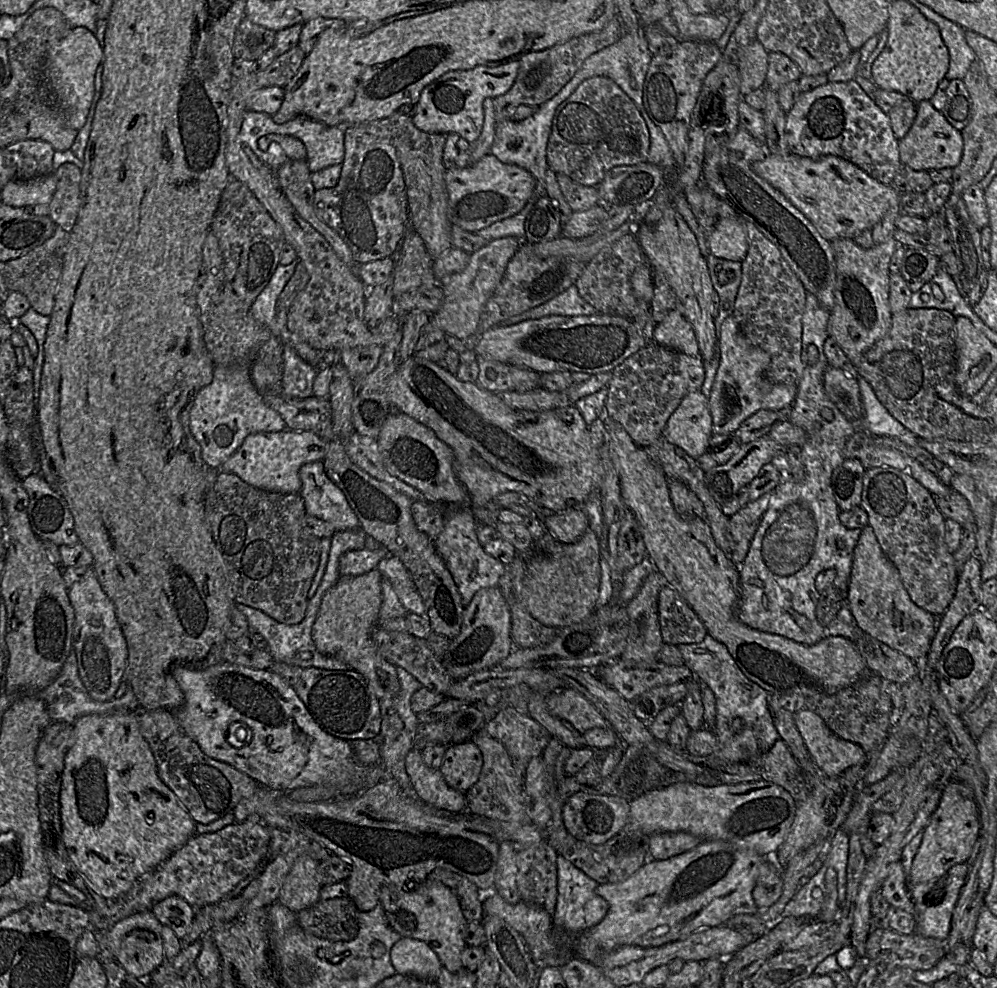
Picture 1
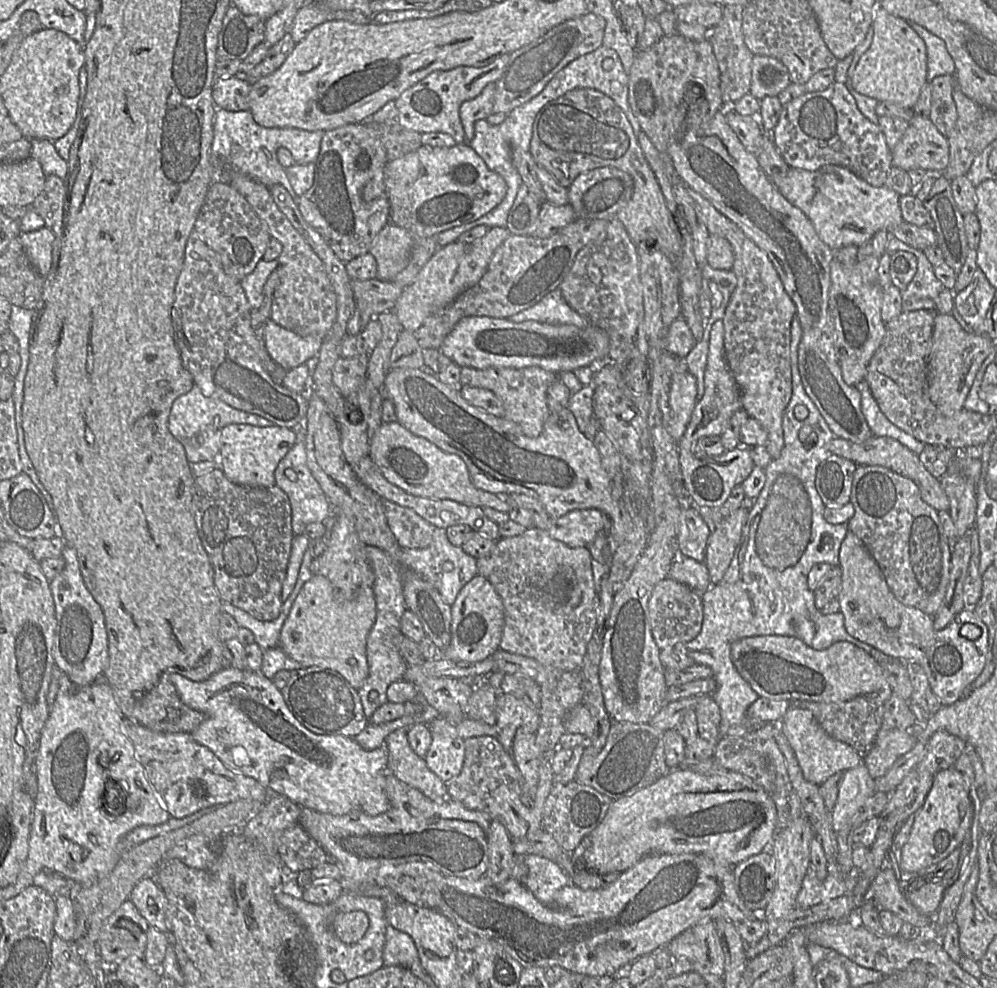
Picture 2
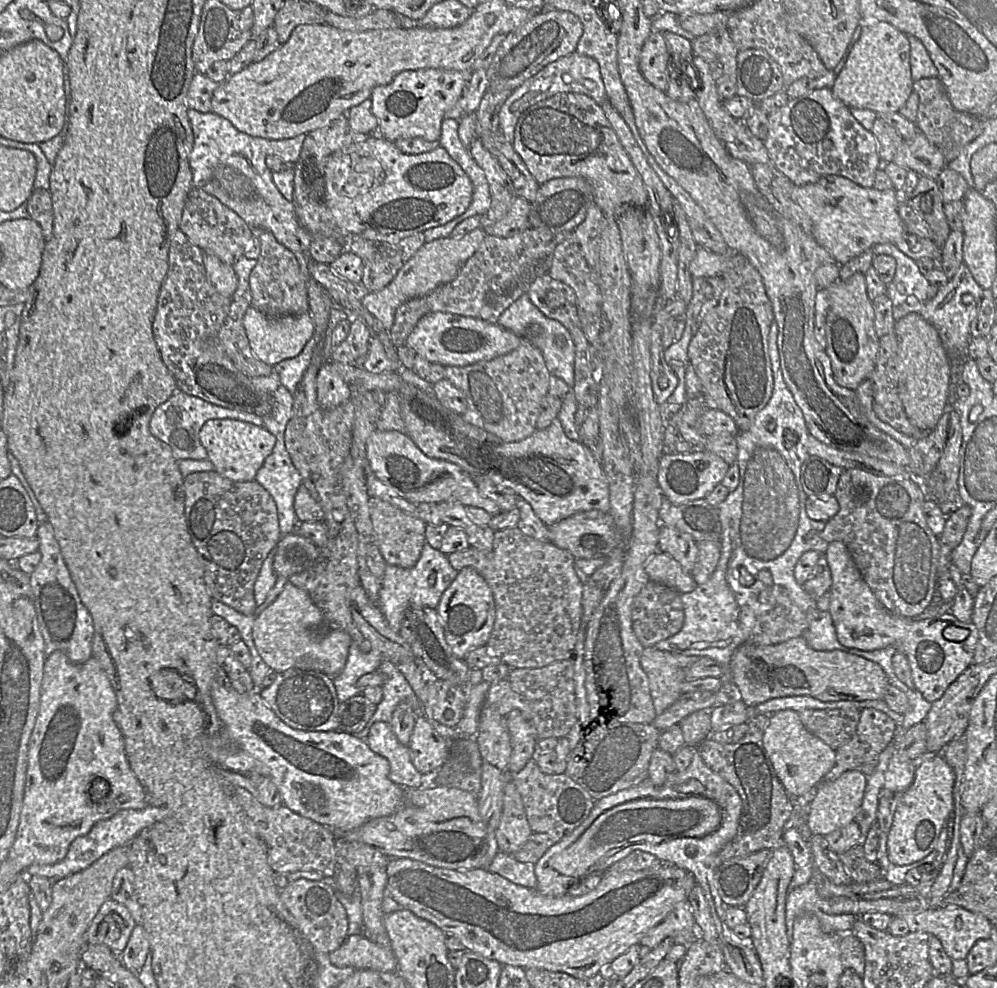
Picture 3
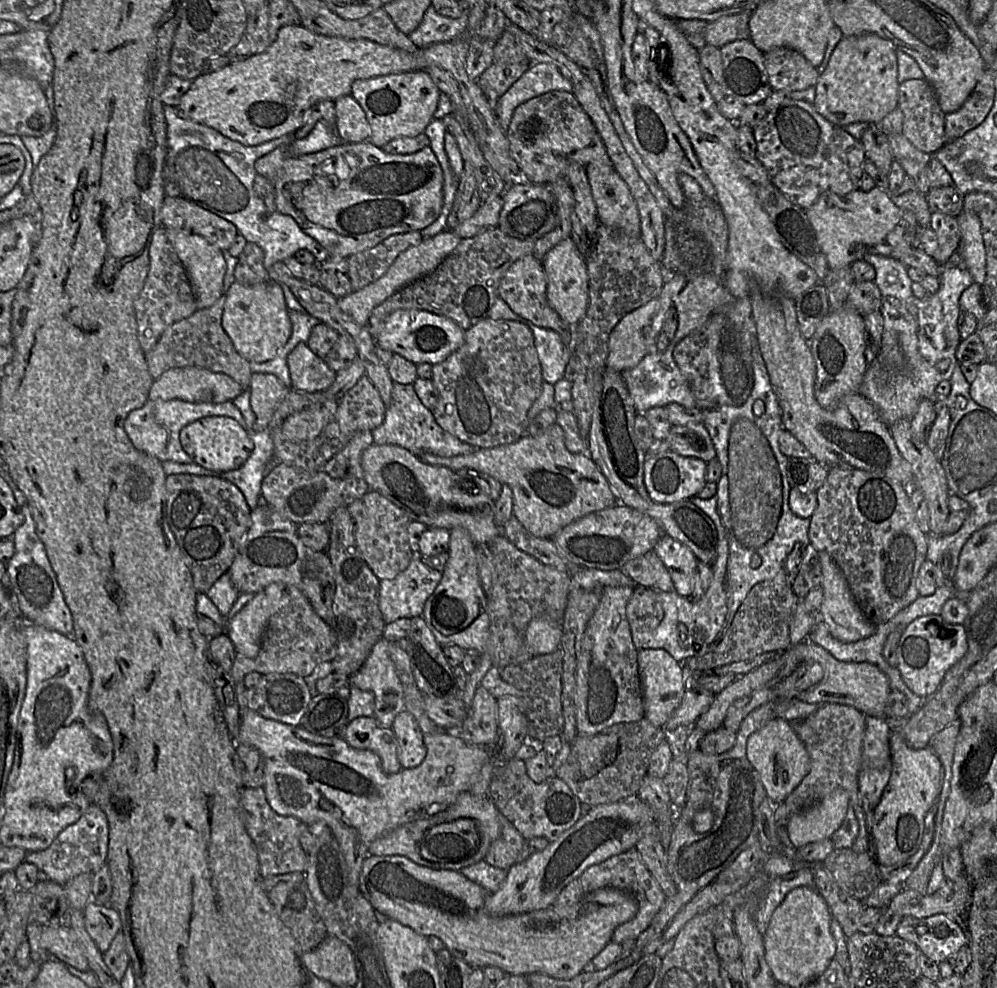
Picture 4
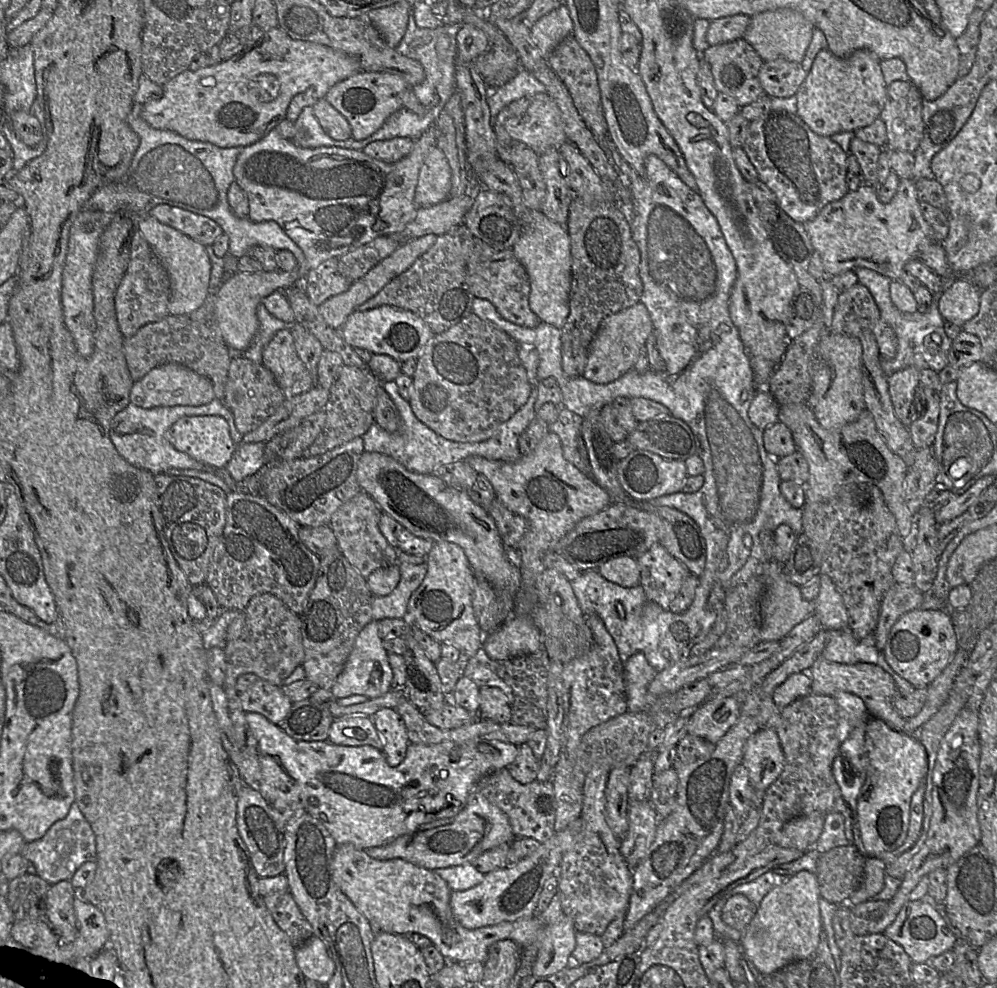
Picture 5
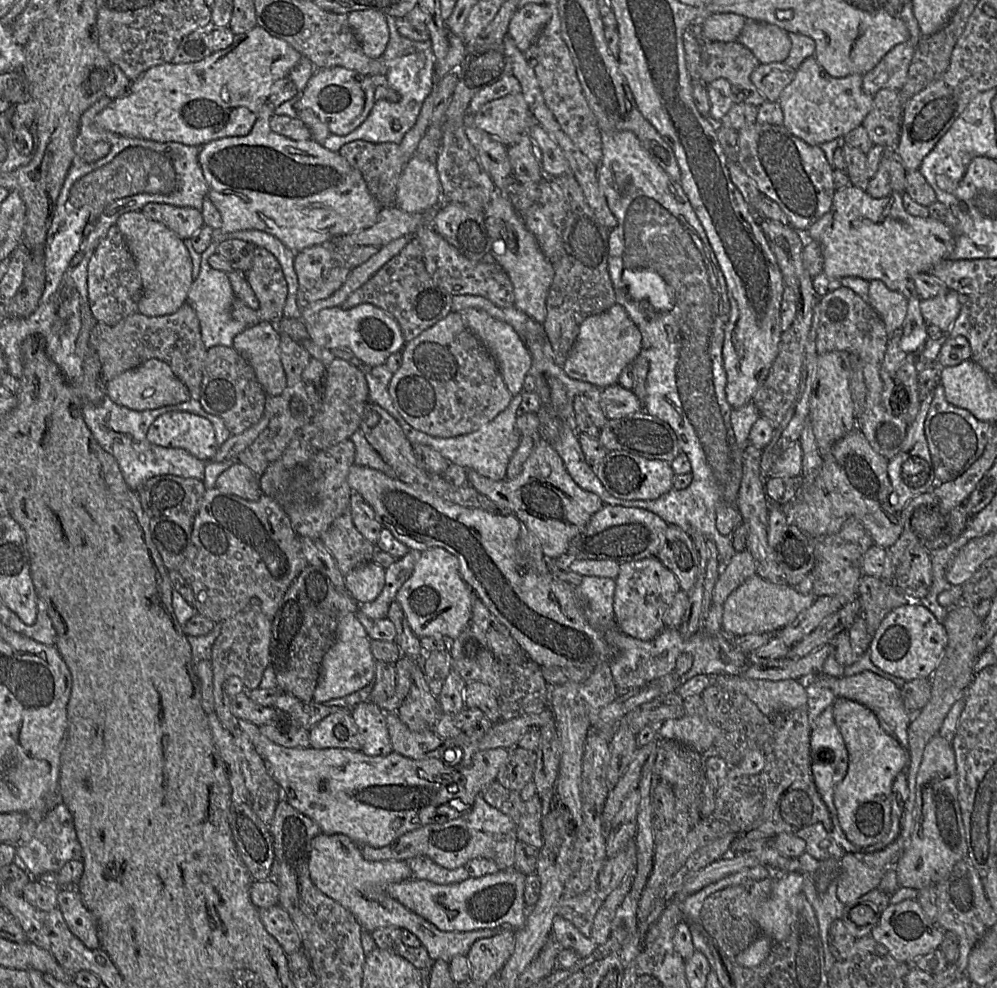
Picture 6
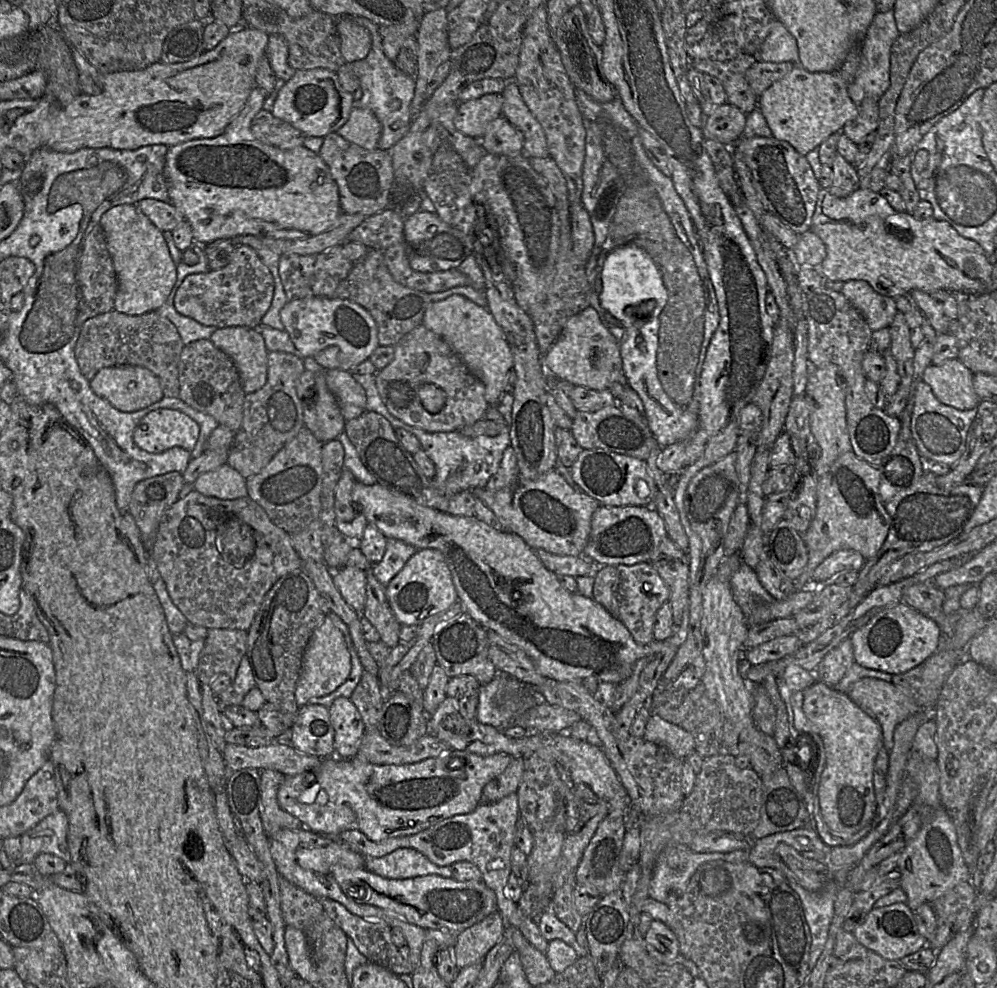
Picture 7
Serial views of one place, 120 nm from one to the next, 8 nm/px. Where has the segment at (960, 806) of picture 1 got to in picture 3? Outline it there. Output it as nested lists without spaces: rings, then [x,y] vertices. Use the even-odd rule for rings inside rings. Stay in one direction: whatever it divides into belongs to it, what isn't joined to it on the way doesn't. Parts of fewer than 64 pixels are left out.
[[[925,753],[915,761],[913,783],[905,791],[894,795],[895,810],[887,839],[887,856],[892,864],[913,864],[936,848],[955,809],[954,786],[955,773],[941,755]]]

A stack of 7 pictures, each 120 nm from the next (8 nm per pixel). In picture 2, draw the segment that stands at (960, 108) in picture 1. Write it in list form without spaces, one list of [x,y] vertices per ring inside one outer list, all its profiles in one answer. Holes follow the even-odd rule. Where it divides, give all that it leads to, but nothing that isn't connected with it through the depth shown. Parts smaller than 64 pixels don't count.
[[[938,76],[930,80],[928,84],[931,88],[931,109],[927,117],[941,134],[948,136],[954,128],[958,117],[953,99],[954,76]]]

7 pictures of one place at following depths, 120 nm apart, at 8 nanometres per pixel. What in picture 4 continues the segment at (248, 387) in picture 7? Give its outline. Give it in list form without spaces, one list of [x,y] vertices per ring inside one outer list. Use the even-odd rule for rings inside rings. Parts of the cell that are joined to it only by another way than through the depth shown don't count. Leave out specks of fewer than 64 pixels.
[[[299,343],[287,356],[291,386],[290,390],[317,392],[329,388],[337,372],[314,354],[305,343]]]

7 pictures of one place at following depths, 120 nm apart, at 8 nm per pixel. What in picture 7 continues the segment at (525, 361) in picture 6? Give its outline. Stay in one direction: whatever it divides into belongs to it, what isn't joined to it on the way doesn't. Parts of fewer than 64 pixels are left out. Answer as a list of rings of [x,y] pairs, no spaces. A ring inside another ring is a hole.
[[[452,295],[430,304],[422,325],[451,347],[467,369],[483,383],[488,404],[496,405],[504,393],[504,379],[513,369],[514,358],[502,328],[490,311],[464,296]]]

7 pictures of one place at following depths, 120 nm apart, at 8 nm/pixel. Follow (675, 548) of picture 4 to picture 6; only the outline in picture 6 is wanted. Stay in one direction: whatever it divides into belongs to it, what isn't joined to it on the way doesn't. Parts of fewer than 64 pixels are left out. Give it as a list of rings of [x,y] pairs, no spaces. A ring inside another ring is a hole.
[[[657,557],[645,558],[620,564],[616,583],[613,609],[619,628],[626,634],[651,640],[665,627],[664,615],[674,596],[681,590],[675,574]]]

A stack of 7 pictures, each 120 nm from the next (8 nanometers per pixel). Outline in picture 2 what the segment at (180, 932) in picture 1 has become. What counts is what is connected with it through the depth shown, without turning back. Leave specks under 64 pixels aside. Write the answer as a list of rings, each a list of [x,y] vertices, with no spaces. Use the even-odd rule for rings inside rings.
[[[146,877],[140,880],[132,890],[129,900],[150,926],[161,932],[169,931],[166,919],[168,901],[153,878]]]

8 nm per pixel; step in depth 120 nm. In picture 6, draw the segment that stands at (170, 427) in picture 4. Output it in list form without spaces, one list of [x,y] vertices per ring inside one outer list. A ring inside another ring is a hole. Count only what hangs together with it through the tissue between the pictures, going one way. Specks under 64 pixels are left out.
[[[105,398],[98,404],[86,403],[82,414],[85,423],[91,430],[99,445],[112,455],[120,468],[123,478],[132,490],[137,490],[144,482],[155,476],[175,475],[184,478],[203,480],[207,462],[203,462],[180,448],[165,448],[150,443],[147,439],[147,431],[157,417],[168,412],[189,412],[195,415],[212,416],[206,412],[196,399],[190,399],[187,403],[177,405],[177,409],[164,407],[136,411],[117,405]]]

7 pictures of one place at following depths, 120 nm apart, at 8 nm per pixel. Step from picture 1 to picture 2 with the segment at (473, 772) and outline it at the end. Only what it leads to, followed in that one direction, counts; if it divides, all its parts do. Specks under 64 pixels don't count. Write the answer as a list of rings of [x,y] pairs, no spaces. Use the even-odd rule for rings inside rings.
[[[431,732],[432,742],[424,757],[428,768],[448,783],[462,770],[465,758],[464,740]]]

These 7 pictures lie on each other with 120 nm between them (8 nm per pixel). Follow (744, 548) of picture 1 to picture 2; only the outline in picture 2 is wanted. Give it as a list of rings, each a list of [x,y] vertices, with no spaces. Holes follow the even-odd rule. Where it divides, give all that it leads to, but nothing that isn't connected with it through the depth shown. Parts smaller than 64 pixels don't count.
[[[750,501],[727,517],[711,532],[705,549],[704,565],[710,582],[719,582],[728,569],[740,544],[743,527],[749,515]]]

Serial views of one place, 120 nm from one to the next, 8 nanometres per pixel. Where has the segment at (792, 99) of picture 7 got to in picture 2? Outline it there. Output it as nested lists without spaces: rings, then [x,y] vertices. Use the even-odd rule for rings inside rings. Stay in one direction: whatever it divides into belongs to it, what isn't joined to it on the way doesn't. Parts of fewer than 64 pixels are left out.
[[[878,7],[870,27],[873,38],[850,75],[847,84],[852,92],[888,101],[904,108],[912,108],[917,102],[927,80],[927,53],[923,39],[914,26],[903,18],[894,16]]]

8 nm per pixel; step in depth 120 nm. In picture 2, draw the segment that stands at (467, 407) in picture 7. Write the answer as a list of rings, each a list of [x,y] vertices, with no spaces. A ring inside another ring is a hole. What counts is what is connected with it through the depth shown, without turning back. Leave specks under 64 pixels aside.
[[[537,366],[526,368],[489,367],[476,369],[461,367],[460,383],[492,391],[503,403],[504,418],[521,426],[528,437],[538,436],[550,415],[547,405],[547,390],[558,374]]]

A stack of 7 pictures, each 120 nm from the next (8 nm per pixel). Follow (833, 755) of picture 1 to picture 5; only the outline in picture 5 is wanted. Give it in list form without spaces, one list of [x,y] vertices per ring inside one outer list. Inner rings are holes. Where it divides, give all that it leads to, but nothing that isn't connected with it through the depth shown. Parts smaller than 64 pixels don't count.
[[[761,729],[745,742],[741,765],[748,773],[752,786],[764,793],[780,776],[785,764],[776,729]]]

